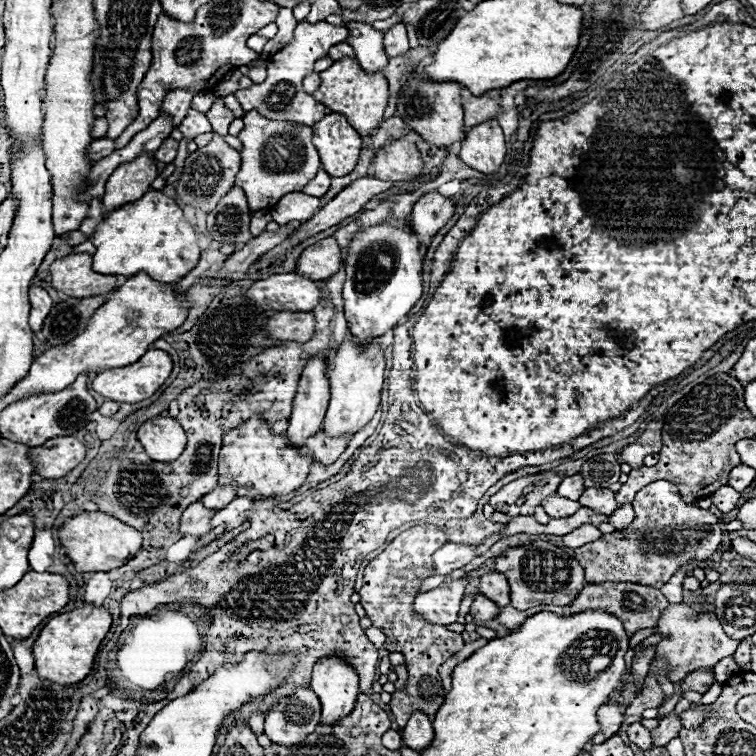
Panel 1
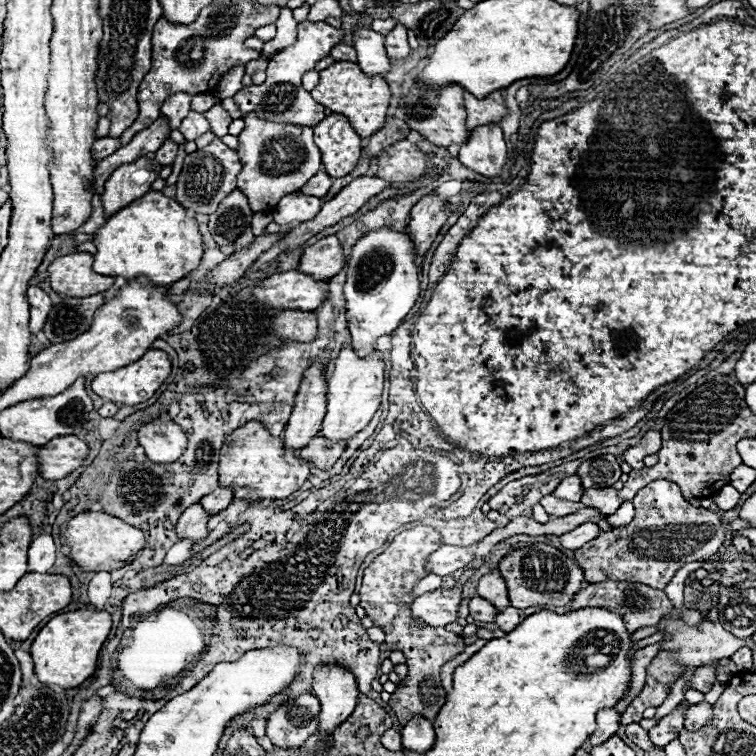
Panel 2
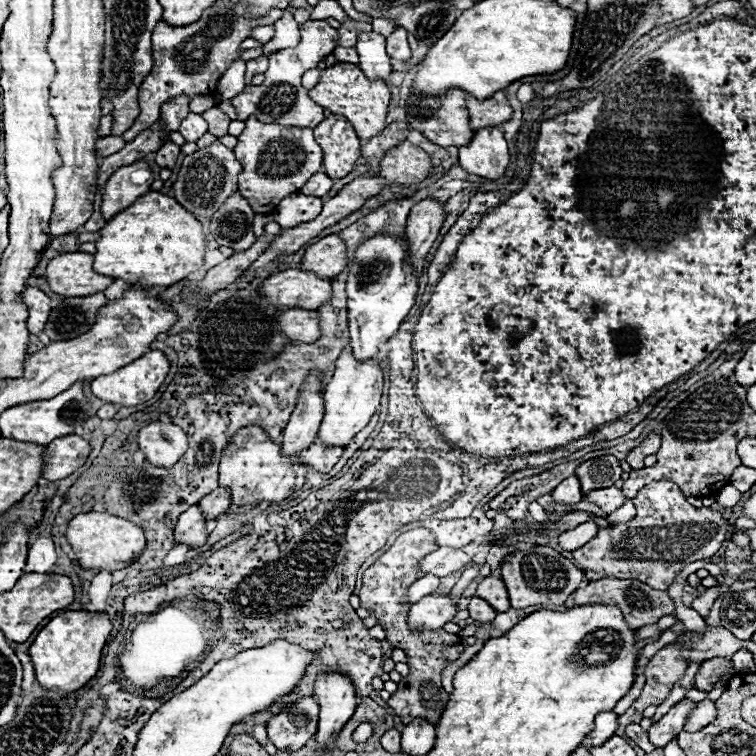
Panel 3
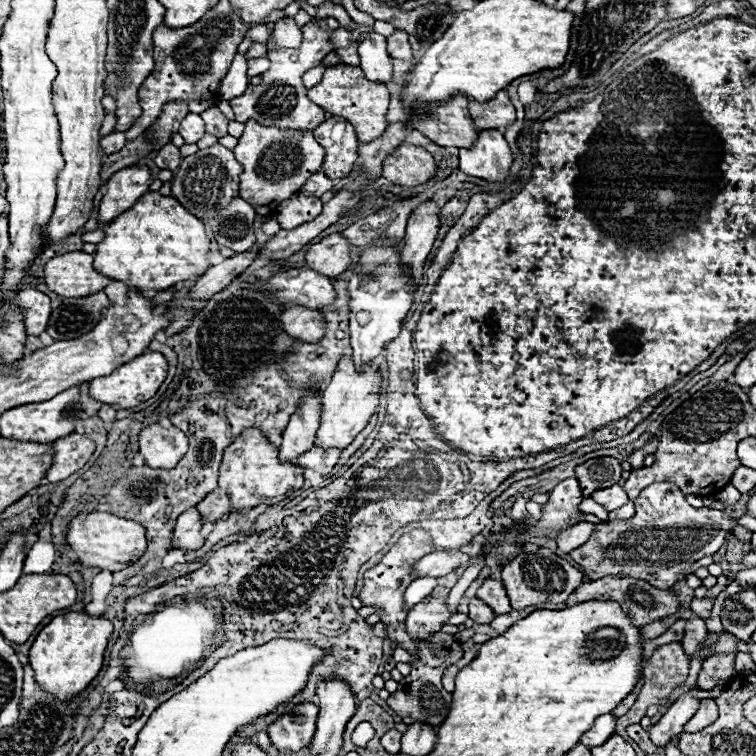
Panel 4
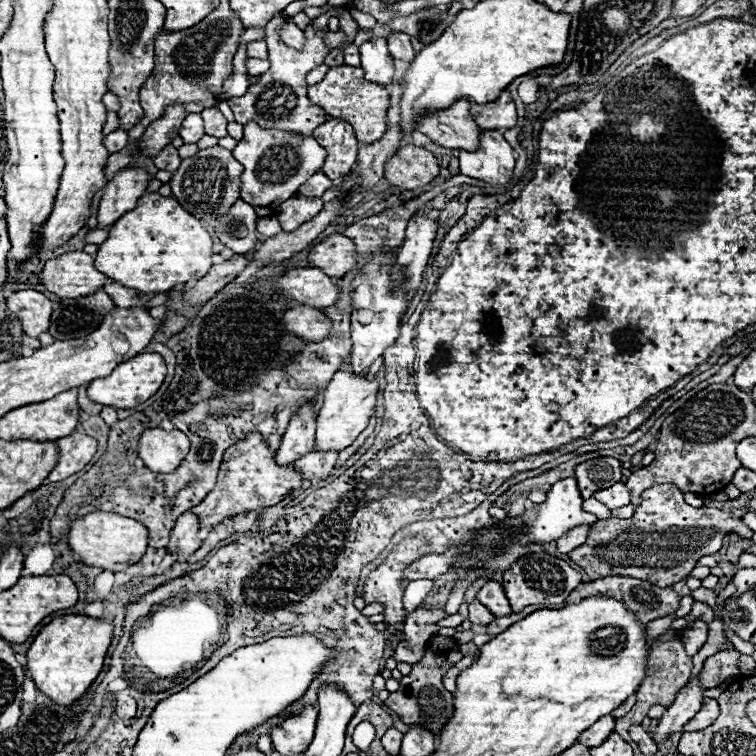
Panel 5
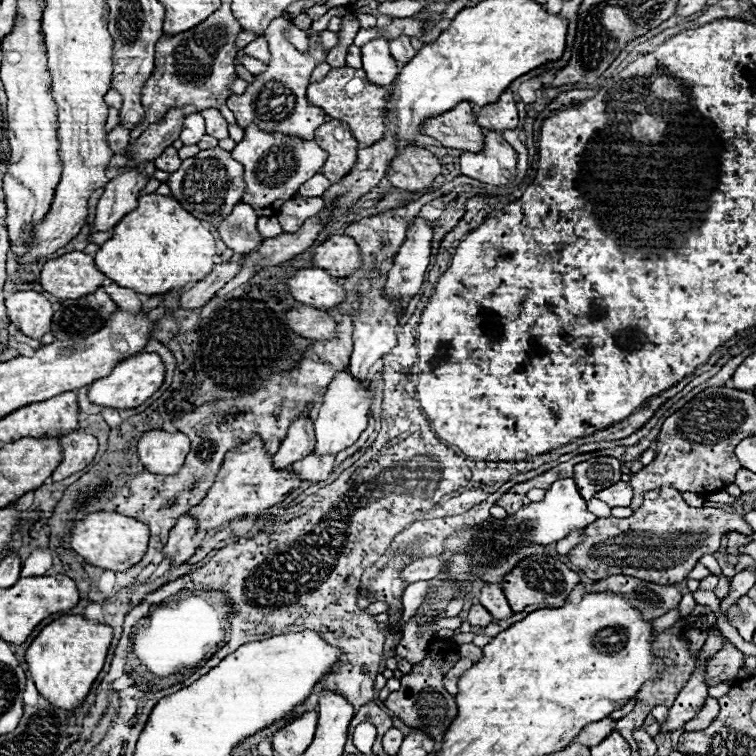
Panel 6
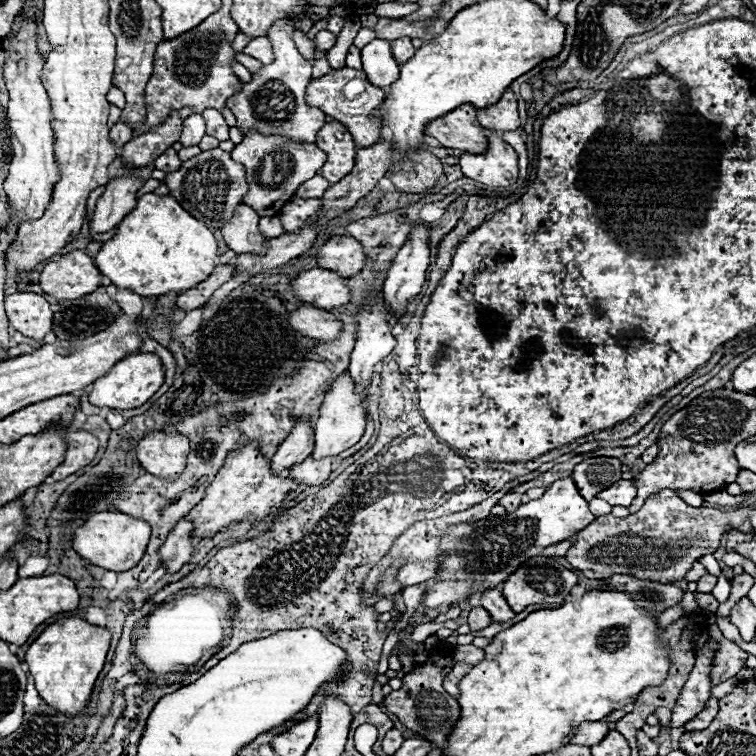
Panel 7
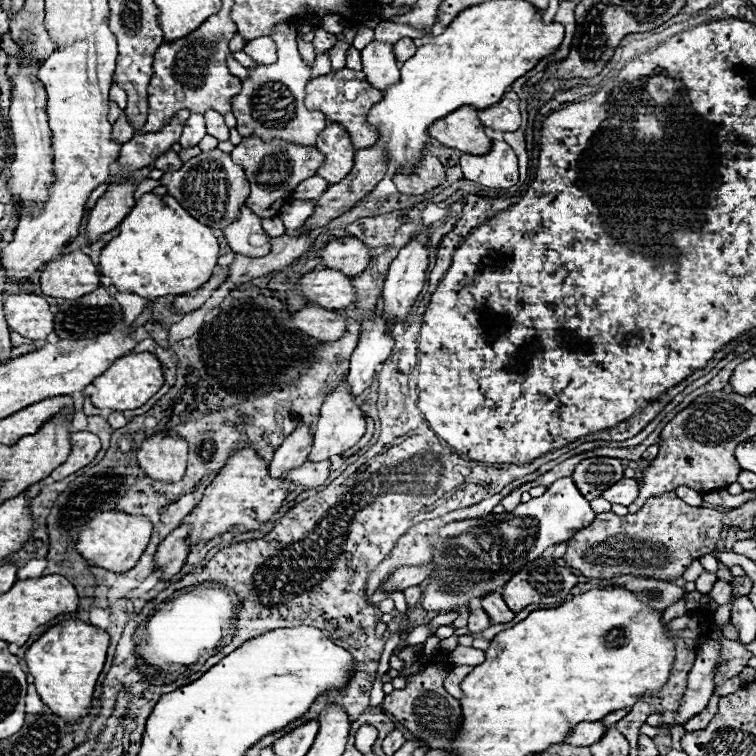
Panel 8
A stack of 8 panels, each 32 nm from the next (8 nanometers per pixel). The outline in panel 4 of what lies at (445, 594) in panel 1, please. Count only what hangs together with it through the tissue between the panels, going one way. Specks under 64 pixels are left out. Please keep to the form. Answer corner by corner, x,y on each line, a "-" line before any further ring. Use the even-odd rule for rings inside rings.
426,598
408,612
406,632
412,636
414,642
420,642
430,632
438,632
442,628
442,622
448,620
450,616
452,612
448,612
448,606
444,600

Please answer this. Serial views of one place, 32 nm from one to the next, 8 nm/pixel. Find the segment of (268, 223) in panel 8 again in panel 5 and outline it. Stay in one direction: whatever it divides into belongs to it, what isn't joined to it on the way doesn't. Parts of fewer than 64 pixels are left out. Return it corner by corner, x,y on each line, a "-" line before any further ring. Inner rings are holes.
270,216
270,218
260,218
260,220
258,220
258,232
260,232
262,236
266,236
266,238
276,236
280,230
282,230
280,223
274,216

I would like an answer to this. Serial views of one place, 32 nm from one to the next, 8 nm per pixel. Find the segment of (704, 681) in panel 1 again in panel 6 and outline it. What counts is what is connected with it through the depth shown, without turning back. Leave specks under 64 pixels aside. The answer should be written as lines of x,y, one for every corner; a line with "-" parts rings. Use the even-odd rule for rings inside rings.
724,640
722,650
716,652
708,660
708,684
716,686
724,680
732,680
738,674
738,670
742,668
744,657
745,655
732,642
-
736,652
738,652
738,656
736,656

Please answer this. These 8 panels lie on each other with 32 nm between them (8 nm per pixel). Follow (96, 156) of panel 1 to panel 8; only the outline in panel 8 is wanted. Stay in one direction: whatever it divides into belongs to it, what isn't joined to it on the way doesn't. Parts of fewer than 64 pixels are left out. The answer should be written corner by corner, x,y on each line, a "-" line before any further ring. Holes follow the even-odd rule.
120,114
120,118
114,122
114,138
120,142
120,144
124,144
124,142
128,142
132,136
134,136
134,126
132,124
128,124
128,120
126,120
126,116
124,114

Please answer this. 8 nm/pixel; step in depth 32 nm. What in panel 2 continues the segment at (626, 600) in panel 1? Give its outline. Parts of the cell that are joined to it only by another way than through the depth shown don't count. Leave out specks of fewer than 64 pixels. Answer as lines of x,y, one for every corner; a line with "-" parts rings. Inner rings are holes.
602,580
602,582
594,582
594,584
588,584
586,588
578,590
572,600
572,608
576,610
576,608
588,608
588,606
604,606
610,610
618,610
630,632
636,632
638,628
644,628
644,626
656,626
660,622
660,618
666,616
674,608
662,590
650,588
640,582
628,582
628,580
624,580
624,582

